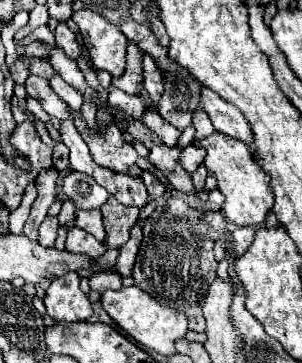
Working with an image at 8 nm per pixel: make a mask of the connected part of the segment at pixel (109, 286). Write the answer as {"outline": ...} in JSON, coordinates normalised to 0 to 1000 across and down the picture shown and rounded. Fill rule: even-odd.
{"outline":[[[331,749],[298,760],[298,793],[325,799],[331,810],[344,799],[397,799],[404,793],[404,760],[391,749]]]}

